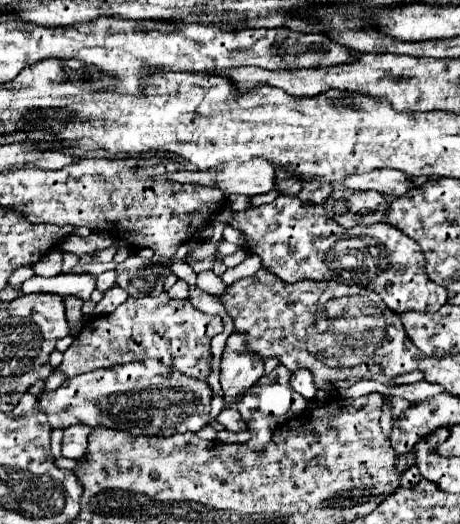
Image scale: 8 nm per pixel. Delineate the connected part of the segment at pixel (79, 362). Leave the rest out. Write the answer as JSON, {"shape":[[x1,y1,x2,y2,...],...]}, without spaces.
{"shape":[[160,293,158,297,142,297,134,299,128,297,126,303,122,303,116,311,110,315,94,315,90,317,74,343,64,351,64,359,58,367,54,367,54,373,64,373,66,377,76,377,80,373,88,373,100,367,114,367,130,361,142,361,142,359,158,359,166,363,168,367,176,367,186,373,192,379,202,379,206,381,212,369,212,351,210,351,210,341,214,335,224,331,224,323,218,315,208,315,198,311,188,299,170,299,166,293]]}

